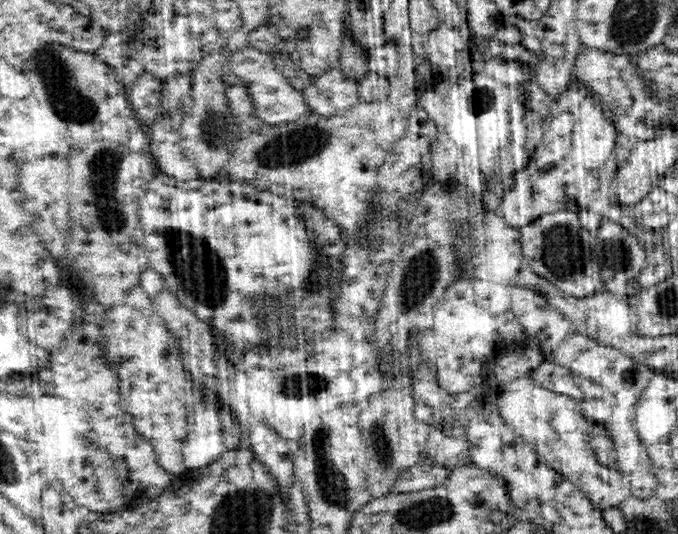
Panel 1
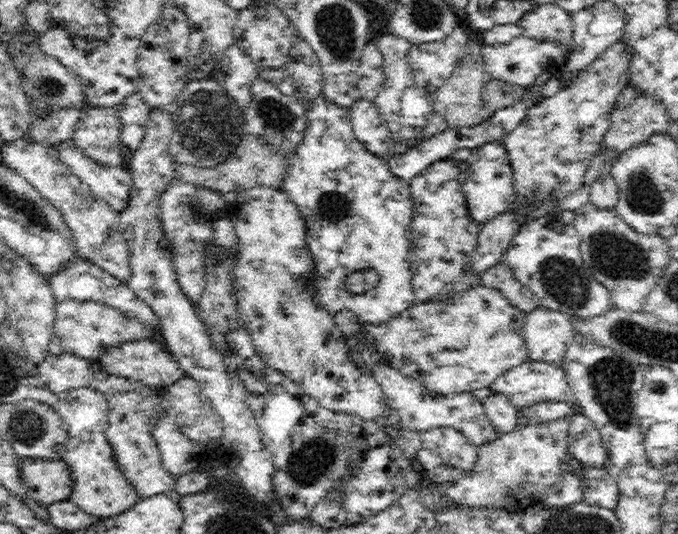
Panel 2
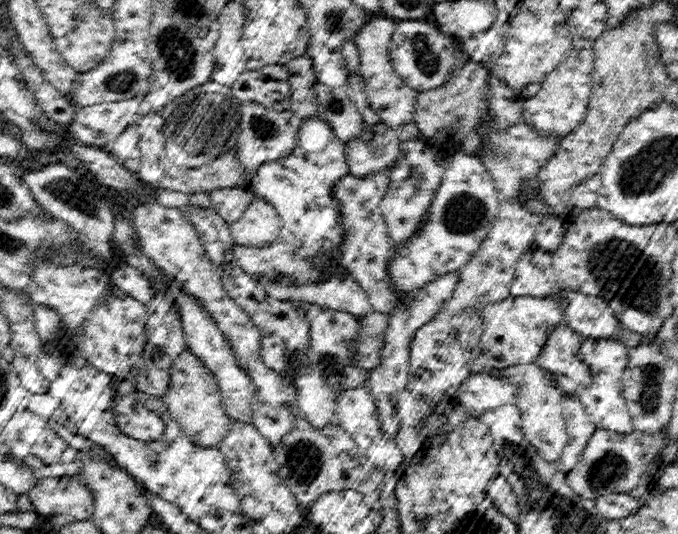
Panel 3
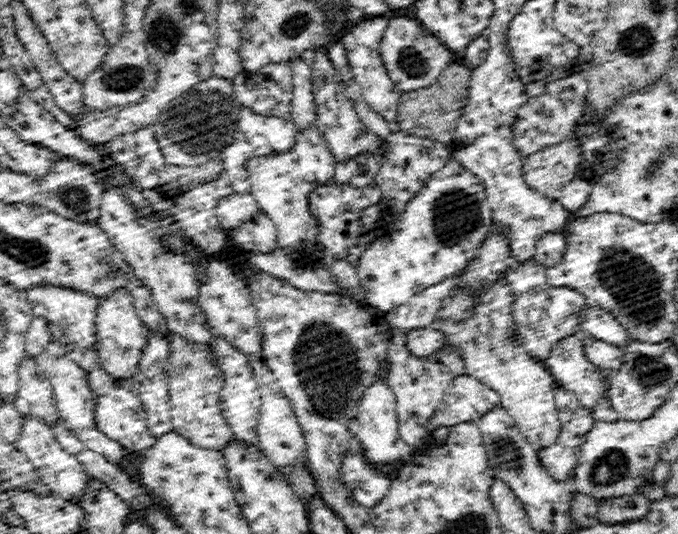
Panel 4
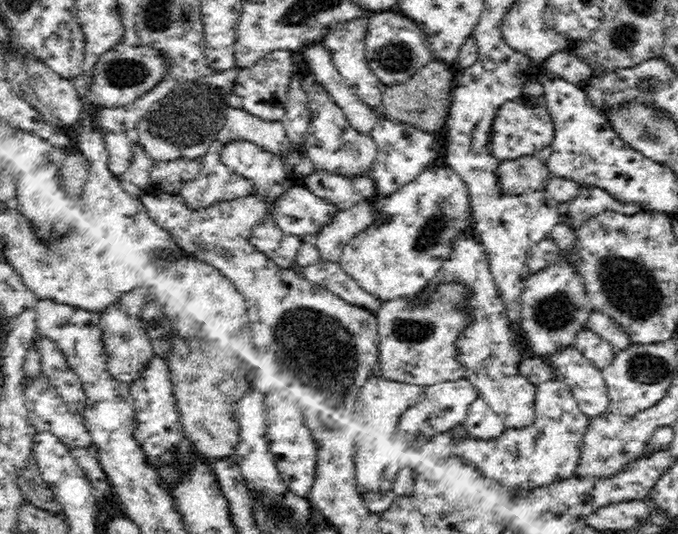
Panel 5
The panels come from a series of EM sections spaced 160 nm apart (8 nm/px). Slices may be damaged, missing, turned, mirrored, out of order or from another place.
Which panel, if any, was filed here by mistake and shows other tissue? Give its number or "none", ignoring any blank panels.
none

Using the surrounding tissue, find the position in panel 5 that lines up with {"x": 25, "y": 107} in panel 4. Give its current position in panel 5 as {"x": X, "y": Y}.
{"x": 20, "y": 103}

